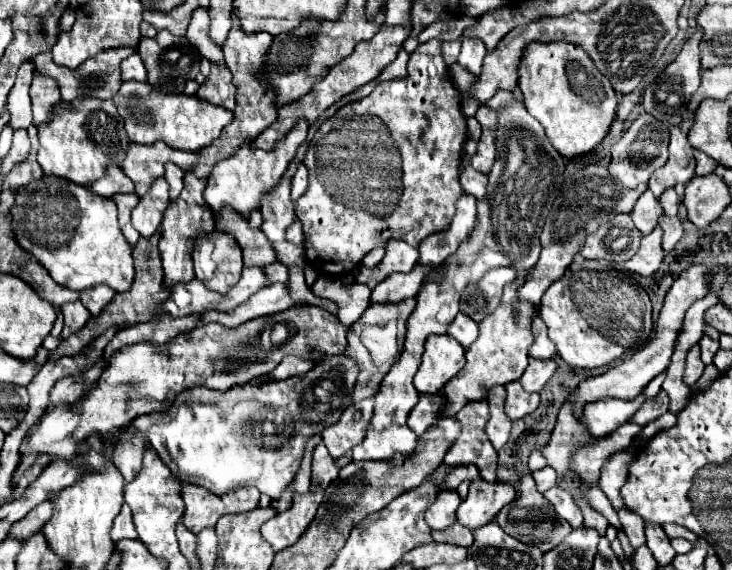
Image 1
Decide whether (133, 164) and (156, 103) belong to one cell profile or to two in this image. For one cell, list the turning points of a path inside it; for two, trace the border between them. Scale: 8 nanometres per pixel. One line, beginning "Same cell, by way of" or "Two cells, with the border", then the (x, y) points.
Two cells, with the border (130, 142), (139, 144), (152, 144), (153, 142), (161, 141), (165, 142), (167, 146), (170, 146), (172, 149), (175, 150), (198, 151)

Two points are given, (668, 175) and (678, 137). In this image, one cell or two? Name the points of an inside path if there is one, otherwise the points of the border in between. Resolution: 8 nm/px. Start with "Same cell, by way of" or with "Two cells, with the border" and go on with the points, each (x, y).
Same cell, by way of (678, 156)

